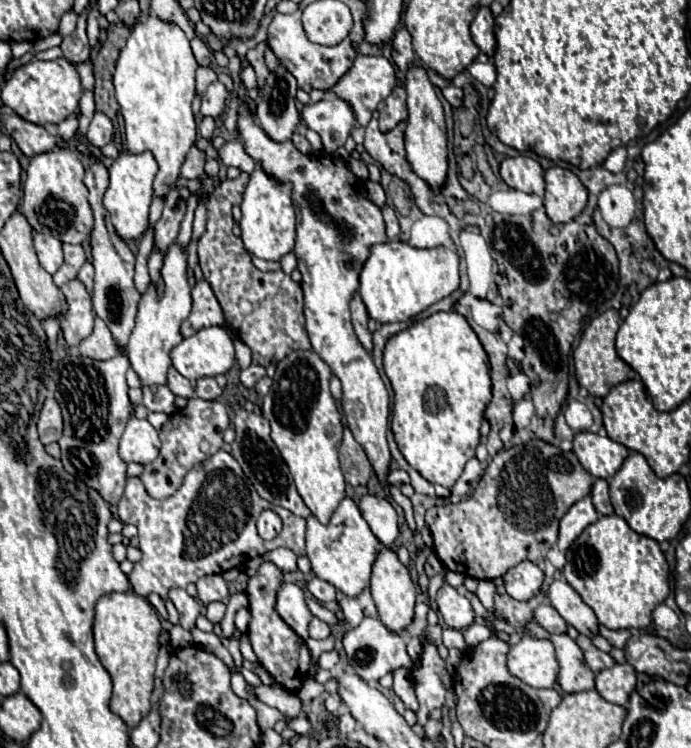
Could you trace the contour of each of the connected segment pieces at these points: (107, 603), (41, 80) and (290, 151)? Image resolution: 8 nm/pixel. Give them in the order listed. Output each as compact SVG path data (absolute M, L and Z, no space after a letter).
M132 590L104 594L96 602L96 618L94 618L96 654L114 682L110 710L118 714L130 728L134 728L152 710L150 696L154 690L154 670L160 648L158 644L160 630L162 626L154 606L146 598L136 596Z
M58 58L52 62L32 60L12 72L2 88L2 102L12 108L18 116L32 124L60 124L70 114L78 110L78 100L82 96L80 76L76 66L70 64L66 58Z
M238 96L238 120L236 128L240 132L240 142L244 144L244 150L248 156L252 156L258 166L272 178L276 178L280 184L290 182L292 184L292 200L296 208L296 248L294 254L298 258L298 270L302 272L302 290L304 290L304 316L306 316L306 330L312 342L312 350L330 366L330 370L340 378L342 382L342 410L344 418L356 438L356 442L364 448L374 474L378 482L388 488L388 474L390 474L390 464L392 464L392 454L386 442L386 430L388 430L388 416L390 416L390 396L386 392L386 386L366 352L366 348L356 340L352 322L350 322L350 310L348 302L352 294L356 292L358 284L358 274L368 258L368 252L374 244L386 242L386 232L384 232L384 220L382 212L378 206L374 206L368 196L364 194L364 184L348 170L348 166L338 158L338 164L330 156L324 156L324 162L320 158L312 158L302 154L290 140L288 142L274 142L258 124L254 114L250 112L246 100Z

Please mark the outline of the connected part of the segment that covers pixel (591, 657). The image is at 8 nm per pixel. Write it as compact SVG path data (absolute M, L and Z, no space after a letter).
M578 636L576 638L576 644L582 648L582 652L584 652L584 660L586 660L586 666L596 674L596 672L600 672L600 670L604 670L604 668L610 668L612 664L616 664L612 658L610 658L610 654L606 654L606 652L600 652L592 642L590 642L590 638L588 636Z

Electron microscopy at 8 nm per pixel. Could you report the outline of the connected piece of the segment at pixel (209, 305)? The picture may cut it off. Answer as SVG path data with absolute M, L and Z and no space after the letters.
M202 278L192 290L192 312L182 322L182 334L190 336L206 326L224 326L224 314L210 284Z

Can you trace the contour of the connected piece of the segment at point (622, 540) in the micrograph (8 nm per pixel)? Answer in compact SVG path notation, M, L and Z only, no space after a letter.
M610 514L600 516L598 522L584 528L584 532L566 550L566 566L562 568L566 582L580 594L580 598L594 610L598 622L610 630L640 630L652 622L652 610L662 604L670 592L668 564L656 540L636 534L624 518Z

